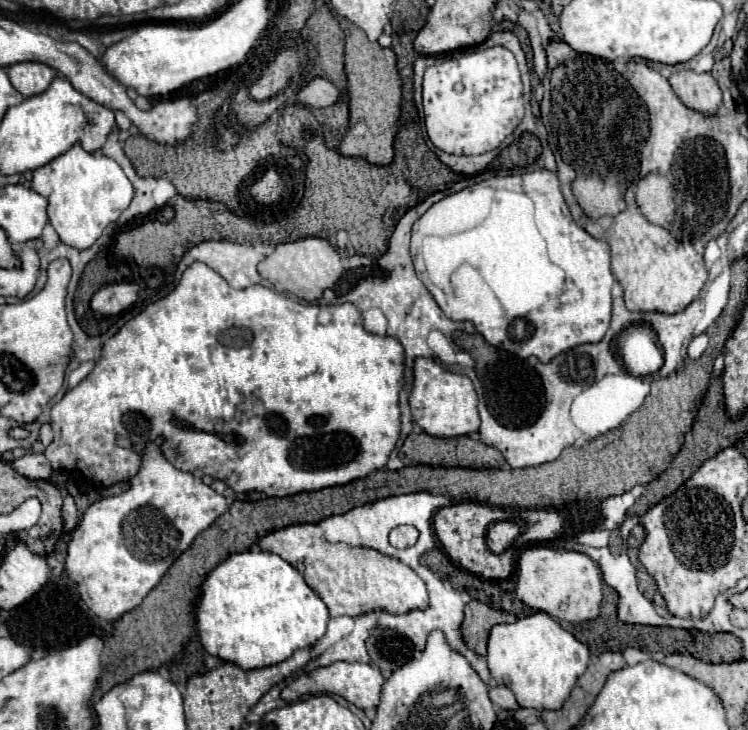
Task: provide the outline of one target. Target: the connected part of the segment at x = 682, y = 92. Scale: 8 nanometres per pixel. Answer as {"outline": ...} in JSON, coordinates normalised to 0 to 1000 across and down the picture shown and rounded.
{"outline":[[[909,96],[896,104],[896,115],[914,145],[941,159],[955,159],[965,145],[965,126],[955,112],[952,101]]]}

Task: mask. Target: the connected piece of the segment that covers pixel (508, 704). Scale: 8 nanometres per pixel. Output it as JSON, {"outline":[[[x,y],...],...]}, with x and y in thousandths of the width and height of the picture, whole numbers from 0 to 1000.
{"outline":[[[658,940],[652,945],[652,953],[668,970],[693,970],[693,962],[690,962],[690,956],[679,940]]]}

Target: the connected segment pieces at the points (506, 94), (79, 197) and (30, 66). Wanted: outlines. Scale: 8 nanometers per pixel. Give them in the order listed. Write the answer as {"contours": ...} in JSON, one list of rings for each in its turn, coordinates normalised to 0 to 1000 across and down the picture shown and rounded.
{"contours":[[[[674,63],[620,71],[580,88],[567,101],[570,178],[583,203],[599,211],[647,211],[668,200],[701,162],[698,110],[687,74]]],[[[107,195],[43,236],[43,260],[64,274],[64,301],[88,337],[115,342],[171,285],[179,258],[163,230],[134,208],[115,208]]],[[[24,85],[11,90],[11,107],[16,118],[32,132],[45,132],[51,126],[59,126],[64,115],[75,107],[72,93],[56,88],[56,85]]]]}

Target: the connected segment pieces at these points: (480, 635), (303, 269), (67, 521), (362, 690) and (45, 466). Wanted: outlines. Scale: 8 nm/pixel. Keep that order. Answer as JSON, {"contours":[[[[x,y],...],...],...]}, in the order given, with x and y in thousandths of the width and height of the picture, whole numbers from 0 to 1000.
{"contours":[[[[631,822],[620,833],[620,849],[618,849],[618,874],[628,890],[634,890],[639,899],[650,896],[652,882],[652,866],[660,855],[676,855],[687,852],[690,844],[679,841],[674,836],[660,836],[639,822]]],[[[406,326],[396,332],[372,334],[361,351],[356,351],[345,362],[345,373],[350,381],[361,384],[372,400],[393,403],[409,414],[420,414],[430,405],[430,400],[452,386],[460,375],[457,356],[447,337],[430,326]]],[[[88,679],[88,685],[86,685],[86,704],[83,707],[86,707],[86,723],[88,723],[88,729],[99,726],[102,710],[104,710],[104,699],[102,699],[102,690],[99,690],[96,679]]],[[[447,907],[441,912],[422,915],[414,923],[404,923],[388,934],[380,945],[377,945],[377,956],[390,962],[398,959],[406,951],[452,951],[457,956],[463,956],[468,964],[473,964],[476,970],[492,973],[492,970],[503,970],[508,962],[508,945],[511,945],[513,929],[508,923],[508,918],[497,915],[495,910],[481,910],[481,907]]],[[[35,622],[24,630],[16,630],[16,641],[40,658],[64,658],[71,648],[59,622]]]]}

